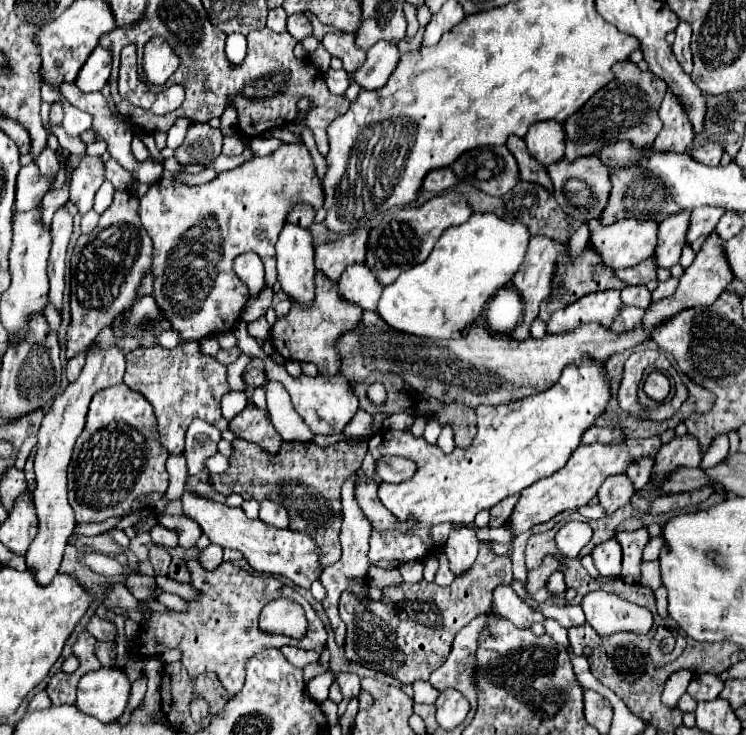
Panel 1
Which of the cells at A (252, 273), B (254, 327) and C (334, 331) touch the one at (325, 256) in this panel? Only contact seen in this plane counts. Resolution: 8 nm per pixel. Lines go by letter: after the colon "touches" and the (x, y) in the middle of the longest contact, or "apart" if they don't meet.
A: apart
B: apart
C: touches (326, 275)

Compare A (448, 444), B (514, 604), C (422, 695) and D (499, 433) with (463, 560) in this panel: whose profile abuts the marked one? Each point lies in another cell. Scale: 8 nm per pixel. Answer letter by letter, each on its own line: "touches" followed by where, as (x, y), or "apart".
A: apart
B: apart
C: apart
D: touches (463, 523)

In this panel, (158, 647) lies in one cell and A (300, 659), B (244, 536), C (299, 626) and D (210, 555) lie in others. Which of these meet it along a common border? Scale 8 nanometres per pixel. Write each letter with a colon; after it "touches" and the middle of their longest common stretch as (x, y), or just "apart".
A: touches (301, 647)
B: touches (268, 573)
C: touches (282, 633)
D: touches (206, 567)

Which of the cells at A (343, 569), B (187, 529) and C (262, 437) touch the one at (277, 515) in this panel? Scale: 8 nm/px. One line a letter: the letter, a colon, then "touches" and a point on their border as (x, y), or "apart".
A: apart
B: apart
C: apart

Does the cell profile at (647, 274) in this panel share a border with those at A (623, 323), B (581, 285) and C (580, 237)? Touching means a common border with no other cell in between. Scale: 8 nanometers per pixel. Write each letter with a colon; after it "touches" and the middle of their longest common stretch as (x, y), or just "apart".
A: apart
B: touches (620, 278)
C: apart

